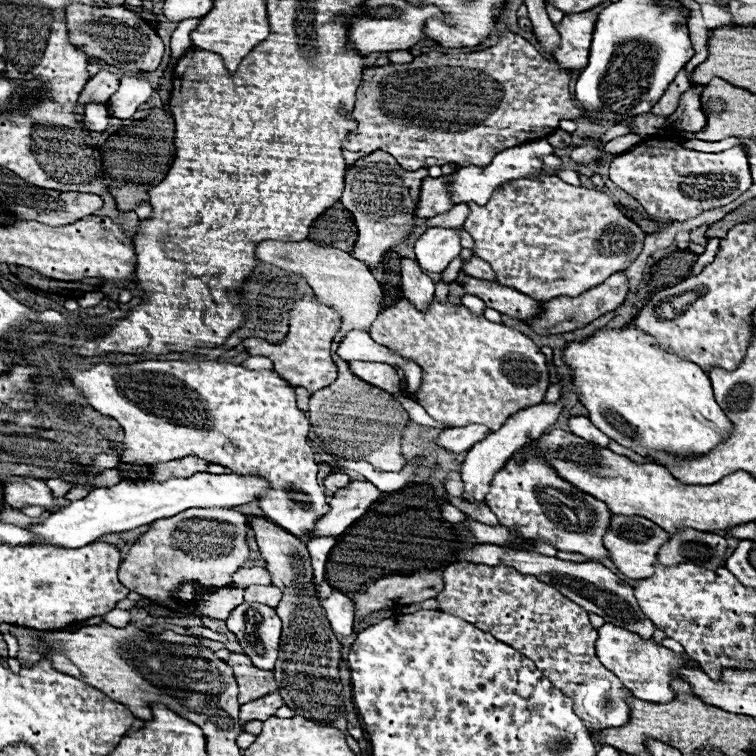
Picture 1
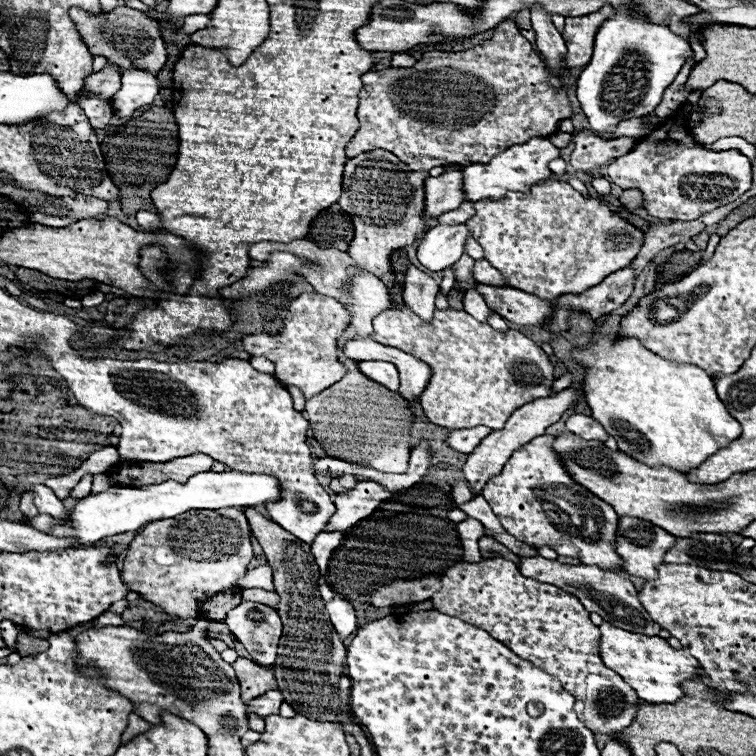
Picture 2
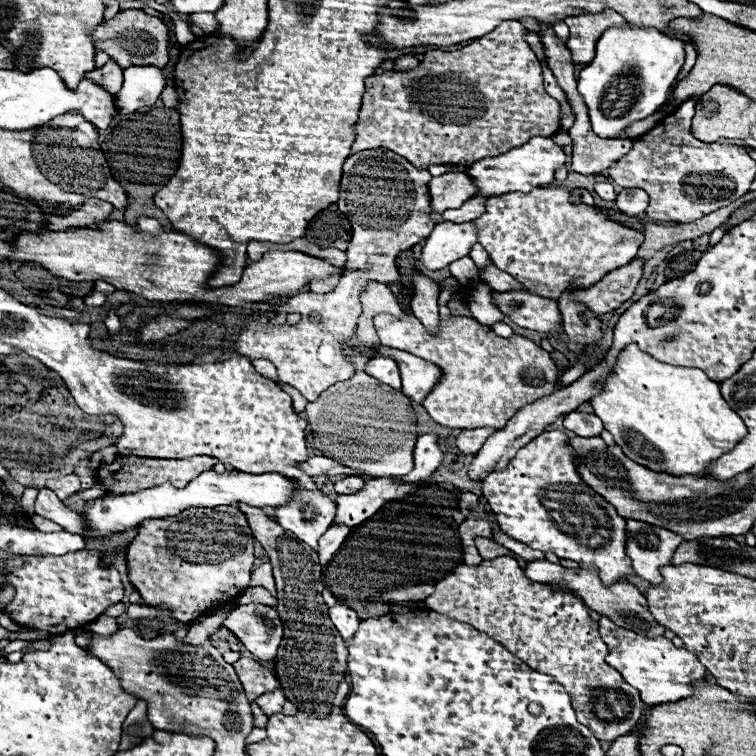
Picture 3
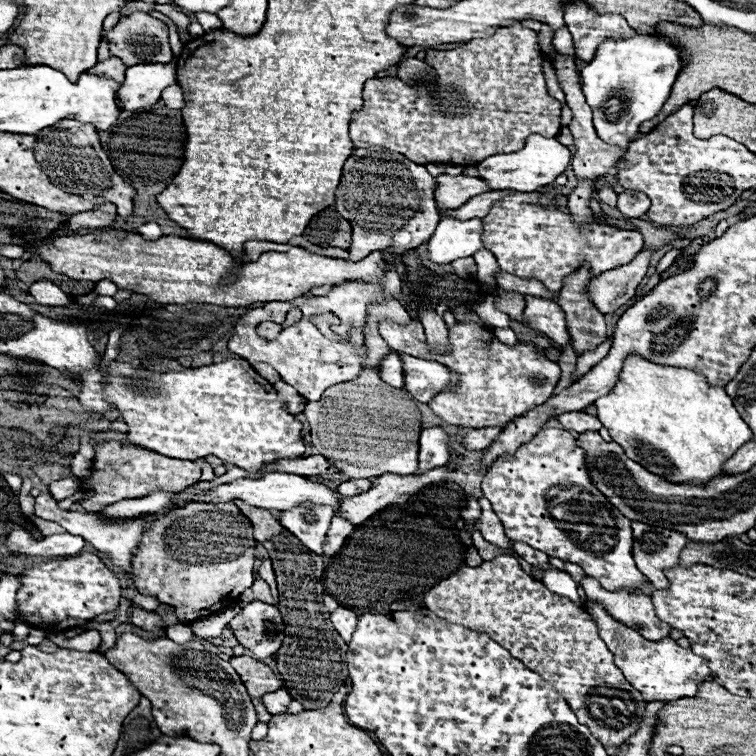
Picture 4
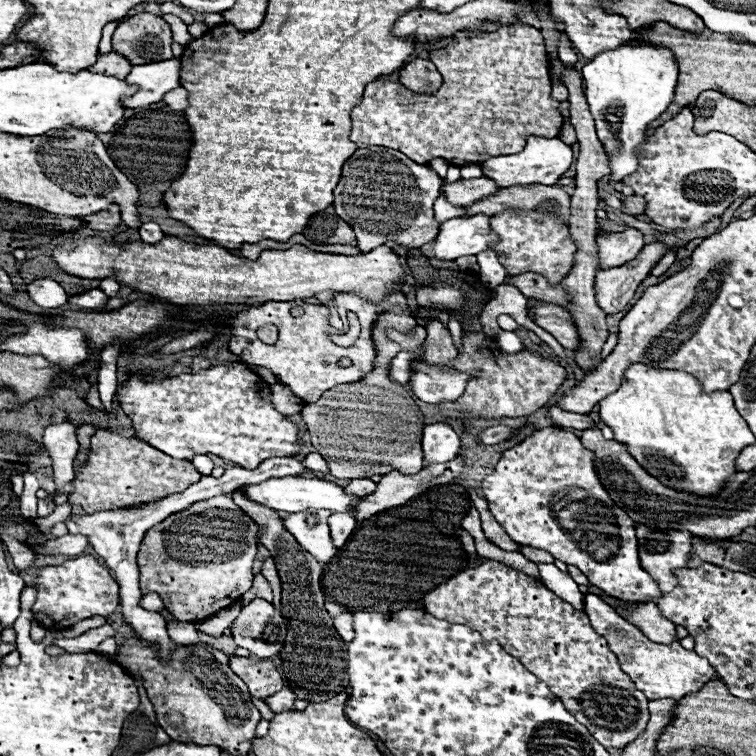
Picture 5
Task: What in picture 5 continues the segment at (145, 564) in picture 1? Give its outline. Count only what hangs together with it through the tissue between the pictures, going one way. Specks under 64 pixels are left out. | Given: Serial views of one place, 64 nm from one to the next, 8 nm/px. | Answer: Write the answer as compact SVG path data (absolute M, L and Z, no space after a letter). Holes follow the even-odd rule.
M216 496L210 500L196 502L186 510L180 510L160 524L152 526L138 552L138 570L140 570L140 590L144 594L160 594L166 610L170 610L180 622L205 620L216 613L212 607L224 598L240 598L252 586L252 562L256 556L258 526L232 502L230 496Z

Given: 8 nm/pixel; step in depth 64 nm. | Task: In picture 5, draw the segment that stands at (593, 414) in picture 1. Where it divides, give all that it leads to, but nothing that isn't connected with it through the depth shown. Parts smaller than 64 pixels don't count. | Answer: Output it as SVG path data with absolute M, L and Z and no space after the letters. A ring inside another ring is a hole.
M640 362L630 364L630 368L624 372L620 388L612 396L600 400L600 420L612 428L614 440L626 444L630 456L642 462L640 466L644 466L648 474L660 478L660 482L666 486L692 492L696 496L720 492L726 478L736 474L734 460L740 450L746 448L746 444L754 444L754 434L734 408L730 392L704 392L700 382L684 370L652 368Z

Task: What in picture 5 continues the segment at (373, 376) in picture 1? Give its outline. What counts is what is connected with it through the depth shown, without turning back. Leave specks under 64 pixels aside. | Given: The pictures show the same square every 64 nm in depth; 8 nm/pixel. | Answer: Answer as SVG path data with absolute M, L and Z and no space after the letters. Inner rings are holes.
M398 352L394 358L392 358L392 364L390 364L390 380L396 382L396 384L406 384L408 378L410 378L410 364L416 356L410 354L410 352Z

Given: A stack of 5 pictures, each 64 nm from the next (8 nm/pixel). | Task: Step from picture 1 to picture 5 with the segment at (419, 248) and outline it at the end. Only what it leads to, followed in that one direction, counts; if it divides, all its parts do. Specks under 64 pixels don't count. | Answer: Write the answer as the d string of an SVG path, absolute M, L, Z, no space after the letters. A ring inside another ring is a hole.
M476 214L470 218L450 218L440 224L440 232L434 238L436 260L456 260L460 256L474 256L488 250L488 244L496 240L490 230L488 216Z

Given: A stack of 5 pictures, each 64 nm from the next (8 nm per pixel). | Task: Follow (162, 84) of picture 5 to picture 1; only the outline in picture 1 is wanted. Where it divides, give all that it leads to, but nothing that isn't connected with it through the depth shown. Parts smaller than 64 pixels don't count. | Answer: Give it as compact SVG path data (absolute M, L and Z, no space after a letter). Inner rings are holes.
M126 76L120 80L118 92L112 94L110 100L106 102L106 108L108 108L110 116L120 118L120 120L128 120L138 110L138 106L144 104L152 96L152 92L154 90L146 80Z

